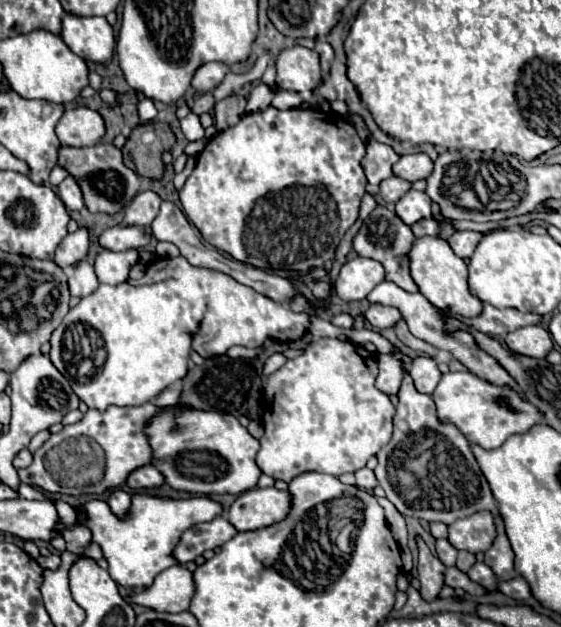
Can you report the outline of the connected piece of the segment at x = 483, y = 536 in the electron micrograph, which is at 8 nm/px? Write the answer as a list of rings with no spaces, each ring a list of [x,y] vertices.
[[[478,511],[470,517],[458,519],[452,525],[448,525],[448,541],[456,549],[472,553],[488,551],[496,537],[496,519],[490,511]]]

